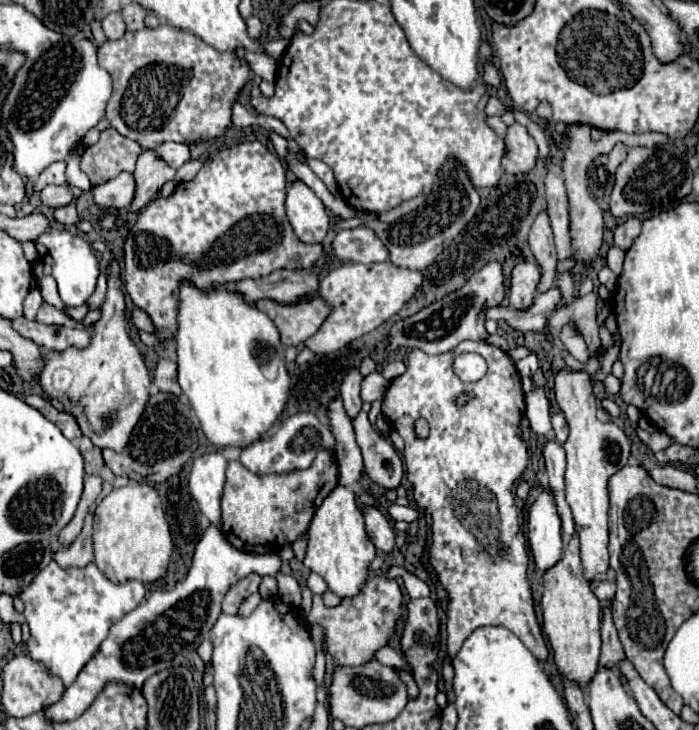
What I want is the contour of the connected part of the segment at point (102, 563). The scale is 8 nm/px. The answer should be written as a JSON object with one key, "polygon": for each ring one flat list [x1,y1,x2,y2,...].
{"polygon":[[148,484,112,490,94,512,94,562,112,582,138,580,142,584,162,578,172,556,172,536,158,492]]}

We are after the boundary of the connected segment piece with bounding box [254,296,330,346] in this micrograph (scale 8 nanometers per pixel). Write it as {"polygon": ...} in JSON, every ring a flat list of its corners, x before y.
{"polygon":[[320,296,314,300,298,302,294,306,282,306,274,300,264,298,258,300,254,306,272,318,284,346,296,346,310,338,330,314,330,308]]}

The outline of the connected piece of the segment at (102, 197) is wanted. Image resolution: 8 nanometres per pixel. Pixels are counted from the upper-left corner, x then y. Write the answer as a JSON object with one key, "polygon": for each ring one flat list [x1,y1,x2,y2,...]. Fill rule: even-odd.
{"polygon":[[124,172,112,180,108,180,106,184,94,186,92,194,94,194,94,202,98,208,102,210,122,210,128,208,132,198,134,198,134,190,136,190,136,182,134,176]]}

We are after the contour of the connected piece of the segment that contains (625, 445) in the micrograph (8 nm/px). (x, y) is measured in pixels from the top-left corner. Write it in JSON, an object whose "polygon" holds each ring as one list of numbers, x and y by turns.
{"polygon":[[590,358,584,364,584,370,562,370,556,376,556,402,570,426,570,436,564,442,566,500,574,514,584,578,588,582,592,582,598,574,608,572,608,478,622,470,630,460,630,440,626,438,624,430,620,430,614,422,600,422,596,418,596,398,592,392,590,376,598,370,598,366,600,362]]}

